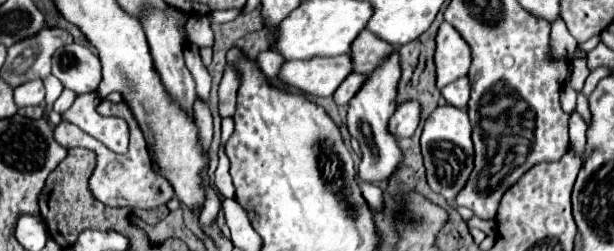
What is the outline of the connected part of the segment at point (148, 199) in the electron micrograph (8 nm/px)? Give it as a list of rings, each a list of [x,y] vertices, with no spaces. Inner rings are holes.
[[[102,100],[96,110],[102,116],[120,116],[120,118],[124,118],[130,124],[130,148],[128,148],[126,154],[114,154],[102,142],[94,140],[92,136],[88,136],[86,132],[82,132],[80,128],[76,128],[70,122],[60,122],[54,128],[56,142],[60,146],[64,146],[66,150],[70,150],[70,148],[88,148],[88,150],[96,152],[96,168],[94,168],[94,172],[90,176],[90,184],[88,184],[90,192],[94,194],[94,198],[100,200],[106,206],[112,206],[112,208],[132,206],[132,208],[144,208],[144,210],[158,208],[158,206],[166,204],[168,200],[172,200],[174,198],[174,188],[172,188],[172,184],[164,176],[158,176],[158,174],[152,172],[146,140],[144,140],[144,136],[140,132],[140,126],[138,126],[132,110],[128,108],[128,104],[126,102],[114,104],[110,100]]]

